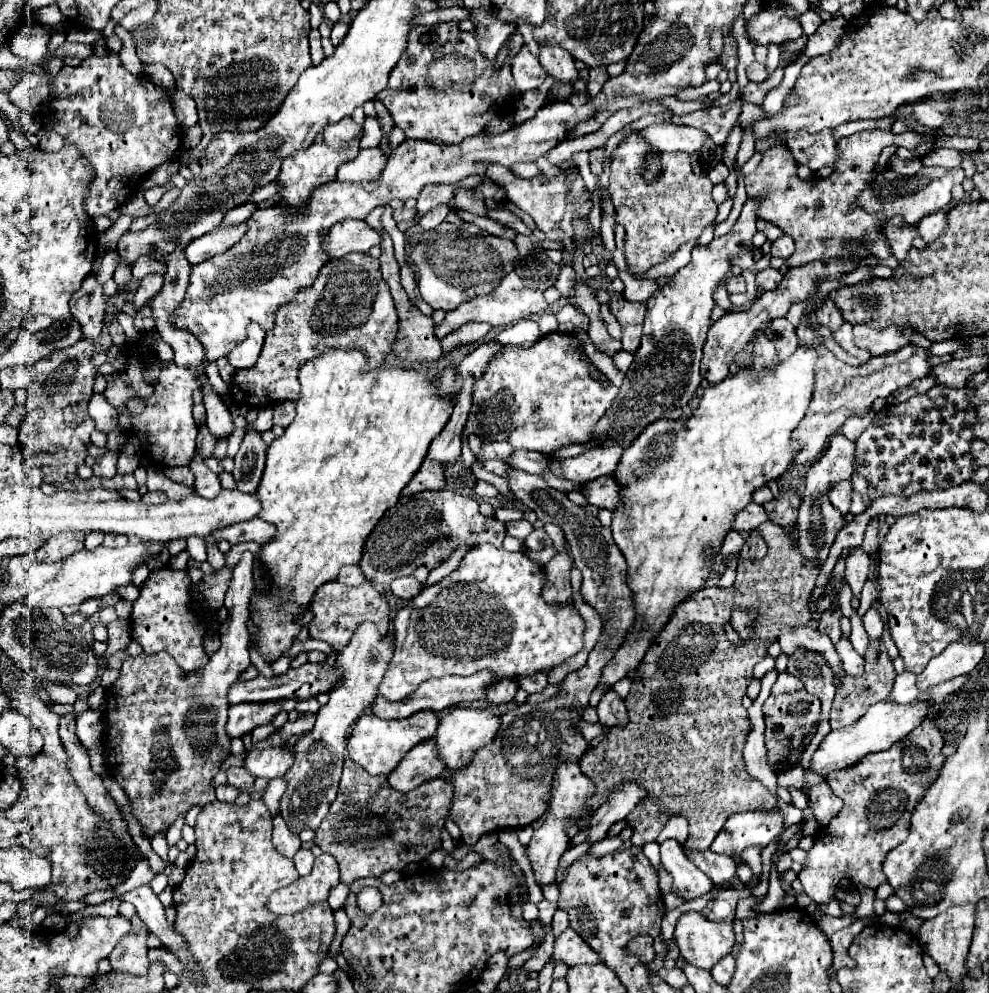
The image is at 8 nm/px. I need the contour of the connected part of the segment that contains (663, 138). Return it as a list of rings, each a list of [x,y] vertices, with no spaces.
[[[653,124],[641,130],[641,134],[661,152],[699,152],[703,142],[709,138],[703,130],[675,124]]]

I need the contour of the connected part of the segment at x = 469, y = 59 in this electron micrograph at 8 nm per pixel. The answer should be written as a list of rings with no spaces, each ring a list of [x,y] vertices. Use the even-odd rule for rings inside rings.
[[[441,22],[435,26],[415,26],[409,30],[407,38],[409,38],[409,46],[403,52],[403,58],[395,64],[395,70],[391,70],[387,90],[379,94],[379,100],[385,104],[395,126],[405,132],[407,140],[459,144],[467,136],[483,134],[483,128],[495,116],[495,108],[505,102],[511,102],[517,96],[515,82],[511,78],[509,60],[519,52],[519,46],[523,44],[523,38],[519,32],[515,32],[509,38],[511,56],[507,58],[507,64],[499,72],[493,70],[493,62],[487,62],[487,58],[479,54],[475,34],[463,32],[457,22]]]

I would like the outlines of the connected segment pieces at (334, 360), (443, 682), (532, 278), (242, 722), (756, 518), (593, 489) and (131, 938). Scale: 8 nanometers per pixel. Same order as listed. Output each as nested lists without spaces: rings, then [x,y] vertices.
[[[333,348],[333,350],[327,350],[325,354],[321,354],[319,358],[307,362],[301,370],[299,370],[299,378],[301,378],[301,398],[295,402],[297,404],[297,416],[295,420],[287,426],[285,434],[281,438],[277,438],[269,450],[267,450],[267,464],[265,464],[265,472],[263,472],[263,478],[261,478],[261,484],[259,484],[259,490],[255,490],[255,496],[259,498],[261,502],[261,512],[259,512],[259,518],[273,524],[277,528],[275,536],[265,542],[261,546],[261,552],[257,556],[257,562],[263,566],[263,570],[267,572],[267,578],[269,578],[269,592],[259,592],[255,590],[253,596],[251,596],[251,622],[257,626],[257,636],[255,636],[255,644],[257,644],[257,650],[259,654],[263,656],[263,660],[267,664],[273,664],[281,654],[285,654],[293,640],[297,638],[301,626],[297,624],[297,618],[301,618],[311,600],[313,600],[313,594],[317,592],[319,586],[323,586],[325,582],[331,582],[331,580],[337,580],[339,576],[339,570],[341,566],[347,566],[347,564],[359,564],[361,560],[361,554],[363,554],[363,546],[365,546],[365,540],[367,536],[373,532],[375,524],[381,520],[381,516],[387,512],[387,508],[395,506],[399,496],[401,496],[401,490],[407,486],[407,482],[415,476],[415,472],[419,470],[421,462],[425,460],[427,456],[427,448],[431,444],[431,440],[443,430],[443,426],[447,424],[447,418],[451,416],[451,398],[455,396],[455,388],[459,388],[459,378],[457,378],[457,370],[443,370],[441,376],[431,382],[425,378],[423,372],[417,372],[417,370],[401,370],[401,368],[377,368],[373,372],[361,372],[361,368],[365,366],[365,356],[359,352],[359,350],[341,350],[341,348]]]
[[[483,670],[479,674],[473,674],[473,676],[443,676],[443,678],[431,678],[427,682],[423,682],[413,694],[409,694],[405,700],[399,700],[399,702],[389,702],[385,700],[383,696],[377,696],[375,702],[371,704],[371,712],[379,718],[385,718],[385,720],[403,720],[403,718],[409,718],[411,714],[417,714],[417,712],[423,712],[423,710],[431,710],[435,714],[443,712],[443,710],[449,710],[457,704],[463,704],[463,702],[475,702],[475,700],[483,700],[485,698],[485,684],[491,680],[491,672],[489,670]]]
[[[517,234],[513,242],[519,252],[519,258],[513,262],[513,266],[515,272],[521,276],[523,284],[541,292],[555,286],[557,276],[561,272],[561,264],[555,264],[545,252],[539,252],[525,234]]]
[[[263,702],[263,704],[235,704],[229,708],[227,732],[233,738],[251,734],[257,726],[269,724],[281,712],[281,702]]]
[[[749,502],[745,506],[745,510],[739,512],[739,518],[735,520],[735,526],[733,528],[735,530],[755,530],[759,524],[763,524],[767,520],[769,520],[769,516],[763,510],[763,506],[759,506],[755,502]]]
[[[613,476],[595,478],[595,482],[587,482],[581,488],[581,492],[589,500],[589,504],[597,508],[607,508],[607,510],[615,510],[615,504],[619,504],[619,498],[621,498],[621,488],[613,480]]]
[[[149,930],[141,934],[135,934],[135,932],[125,934],[109,956],[111,968],[129,972],[129,974],[139,974],[139,976],[147,974],[147,966],[149,966],[147,936],[149,936]]]

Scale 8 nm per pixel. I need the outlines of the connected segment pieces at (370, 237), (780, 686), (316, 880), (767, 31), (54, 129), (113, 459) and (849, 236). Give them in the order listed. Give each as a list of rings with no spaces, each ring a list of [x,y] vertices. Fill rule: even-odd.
[[[363,220],[339,222],[329,234],[323,234],[323,246],[331,258],[341,258],[351,252],[367,252],[377,244],[381,244],[381,234]]]
[[[781,672],[777,676],[777,682],[773,684],[773,694],[783,694],[783,692],[797,692],[803,688],[803,682],[799,682],[799,678],[789,676],[787,672]]]
[[[321,854],[315,858],[313,870],[309,876],[295,880],[291,886],[275,890],[269,900],[267,908],[273,914],[297,914],[303,912],[307,906],[325,902],[329,890],[339,884],[339,866],[333,856]]]
[[[765,8],[747,22],[747,36],[753,44],[759,46],[779,46],[787,40],[797,40],[803,36],[803,30],[799,20],[785,16],[783,8]]]
[[[109,52],[105,58],[89,56],[79,66],[63,66],[51,86],[53,94],[53,114],[51,122],[45,124],[39,132],[39,148],[41,150],[61,150],[67,144],[75,144],[81,148],[83,156],[91,162],[95,168],[95,182],[91,184],[89,198],[85,204],[85,210],[91,218],[95,216],[107,216],[111,210],[117,210],[125,198],[135,192],[141,184],[141,180],[163,162],[169,162],[177,156],[181,146],[181,128],[175,120],[171,96],[157,88],[151,80],[143,76],[133,76],[123,68],[119,62],[119,54]]]
[[[107,450],[101,458],[97,458],[97,462],[93,466],[93,474],[99,478],[113,478],[117,474],[115,466],[117,466],[117,454]]]
[[[875,128],[875,130],[863,130],[863,132],[857,132],[853,136],[841,138],[839,144],[837,144],[841,160],[833,164],[833,174],[827,176],[827,178],[813,178],[809,182],[803,182],[797,176],[797,162],[795,162],[791,150],[785,144],[777,144],[777,146],[771,146],[771,148],[763,150],[763,158],[761,158],[759,166],[749,176],[745,176],[745,188],[747,188],[749,198],[757,198],[759,200],[759,204],[757,204],[757,216],[763,218],[763,220],[767,220],[767,222],[773,222],[775,226],[779,226],[785,234],[789,234],[793,238],[795,252],[785,260],[787,268],[803,266],[803,264],[809,264],[809,262],[815,262],[815,260],[825,260],[825,258],[829,260],[829,258],[849,256],[849,254],[845,254],[843,248],[851,240],[863,240],[862,244],[867,252],[871,252],[873,256],[877,256],[884,263],[879,265],[887,266],[894,270],[895,268],[899,268],[900,261],[892,257],[890,246],[887,246],[887,240],[881,234],[881,224],[879,224],[881,218],[865,214],[859,208],[855,208],[853,212],[849,212],[849,206],[855,206],[857,194],[863,188],[867,188],[867,184],[871,184],[871,180],[875,178],[873,166],[877,164],[879,154],[881,154],[883,148],[887,148],[887,146],[917,146],[919,140],[921,140],[919,132],[893,134],[891,130],[879,130],[879,128]]]

